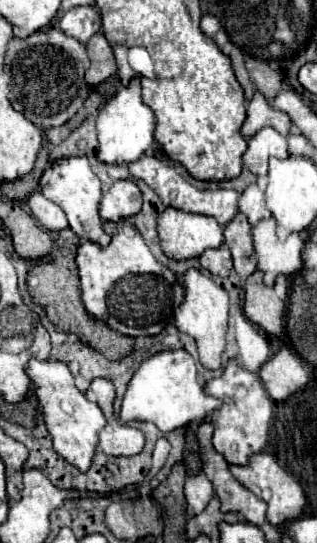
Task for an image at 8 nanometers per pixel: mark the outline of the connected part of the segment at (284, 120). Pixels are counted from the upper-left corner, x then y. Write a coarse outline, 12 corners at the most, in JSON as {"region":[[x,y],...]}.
{"region":[[260,91],[248,105],[240,133],[252,137],[262,127],[288,135],[290,117],[272,109]]}

